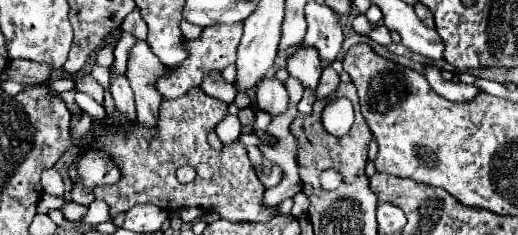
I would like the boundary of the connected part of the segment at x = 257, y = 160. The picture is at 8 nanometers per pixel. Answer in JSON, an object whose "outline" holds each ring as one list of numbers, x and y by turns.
{"outline":[[248,147,248,159,252,161,254,171,256,171,258,179,262,181,262,185,264,185,266,189,270,189,270,187,274,187,274,185,280,183,280,179,282,179,282,169,280,169,278,165,270,163,268,159,264,159,262,153,258,151,258,147]]}

